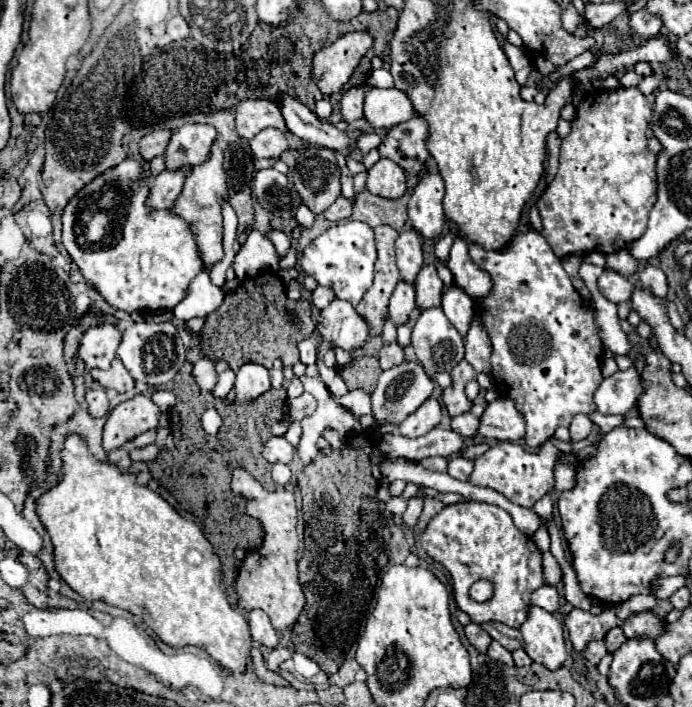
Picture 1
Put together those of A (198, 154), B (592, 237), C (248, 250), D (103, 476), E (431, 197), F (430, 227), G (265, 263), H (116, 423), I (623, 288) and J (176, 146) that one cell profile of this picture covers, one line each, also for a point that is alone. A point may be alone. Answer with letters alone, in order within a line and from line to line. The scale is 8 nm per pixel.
A J
B
C G
D
E F
H
I

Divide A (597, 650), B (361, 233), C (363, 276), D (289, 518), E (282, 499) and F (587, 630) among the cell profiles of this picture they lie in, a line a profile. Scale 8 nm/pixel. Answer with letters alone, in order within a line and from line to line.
A
B C
D E
F

